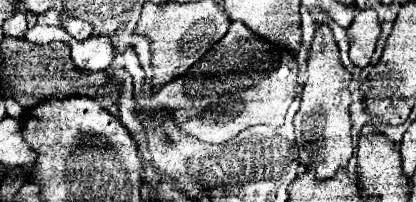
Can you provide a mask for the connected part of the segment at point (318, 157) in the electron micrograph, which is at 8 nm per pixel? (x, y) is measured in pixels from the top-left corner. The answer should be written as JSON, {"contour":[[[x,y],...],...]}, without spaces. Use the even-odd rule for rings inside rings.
{"contour":[[[326,23],[318,25],[310,45],[308,79],[302,91],[302,105],[294,117],[296,141],[300,149],[300,161],[306,169],[314,169],[316,177],[328,179],[336,175],[338,167],[346,167],[354,155],[352,147],[352,121],[350,121],[350,91],[348,85],[352,73],[348,73],[340,61],[340,49],[334,33]]]}

